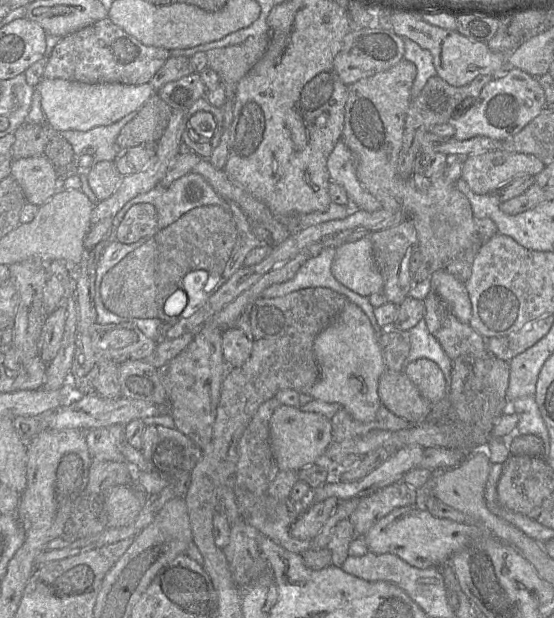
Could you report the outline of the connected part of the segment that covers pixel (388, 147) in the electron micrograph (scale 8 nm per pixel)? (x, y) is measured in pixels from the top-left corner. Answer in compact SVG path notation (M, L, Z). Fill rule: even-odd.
M402 59L383 72L347 85L348 97L345 104L344 128L341 137L355 156L356 174L362 186L381 203L382 209L392 213L403 213L405 220L410 220L415 227L422 262L418 271L413 275L413 283L430 279L435 271L445 268L458 254L480 239L471 204L454 183L450 183L445 176L441 176L435 180L430 180L428 188L419 189L411 179L403 179L397 173L405 120L411 103L410 91L416 75L415 64Z

